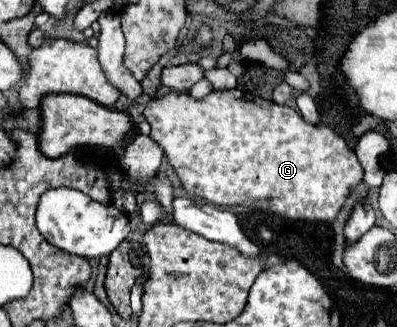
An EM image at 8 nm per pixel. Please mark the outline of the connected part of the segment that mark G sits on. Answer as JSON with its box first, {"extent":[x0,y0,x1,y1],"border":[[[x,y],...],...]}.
{"extent":[143,89,363,223],"border":[[[231,89],[231,91],[211,91],[209,95],[205,95],[203,99],[193,99],[187,91],[169,91],[161,97],[151,99],[145,105],[143,115],[151,126],[151,139],[163,149],[165,157],[169,159],[169,165],[173,169],[173,173],[181,179],[183,189],[191,195],[191,197],[199,197],[211,205],[221,205],[221,207],[233,207],[233,205],[243,205],[247,201],[269,201],[269,213],[271,215],[279,215],[285,217],[289,221],[303,221],[303,223],[329,223],[335,221],[341,207],[345,205],[349,191],[359,185],[363,181],[363,167],[359,165],[359,159],[355,157],[355,151],[347,145],[347,141],[337,135],[333,129],[325,127],[325,125],[311,125],[307,123],[295,109],[287,107],[287,105],[277,105],[273,101],[265,101],[261,97],[257,97],[255,103],[255,95],[251,95],[249,91],[241,91],[241,89]]]}

